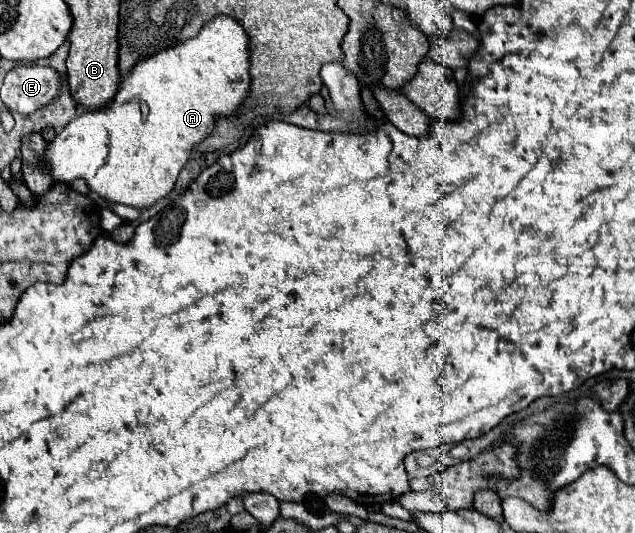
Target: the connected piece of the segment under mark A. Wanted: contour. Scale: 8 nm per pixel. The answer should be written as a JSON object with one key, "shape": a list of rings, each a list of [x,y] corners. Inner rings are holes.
{"shape":[[[216,16],[202,26],[194,38],[164,48],[134,64],[110,108],[76,116],[52,142],[48,142],[40,166],[50,172],[54,182],[72,184],[82,178],[92,192],[110,202],[150,208],[172,192],[194,146],[214,132],[216,116],[232,116],[242,106],[242,100],[250,94],[250,84],[250,38],[236,18]]]}

